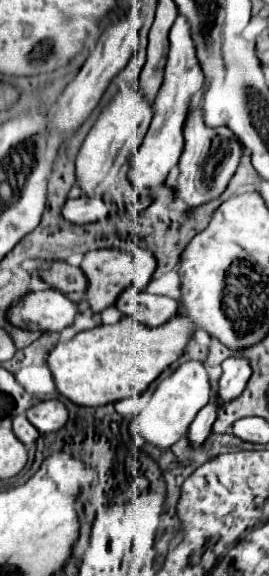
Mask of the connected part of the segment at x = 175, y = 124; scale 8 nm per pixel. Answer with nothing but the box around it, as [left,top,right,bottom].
[130,16,204,190]

